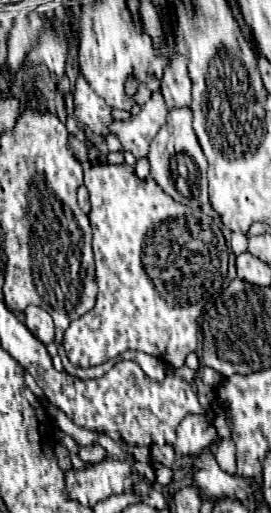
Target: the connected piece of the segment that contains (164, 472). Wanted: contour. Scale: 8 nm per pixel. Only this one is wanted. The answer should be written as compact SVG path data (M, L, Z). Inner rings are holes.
M151 463L153 465L153 471L155 471L155 477L161 485L169 485L171 479L173 479L173 471L161 463Z

